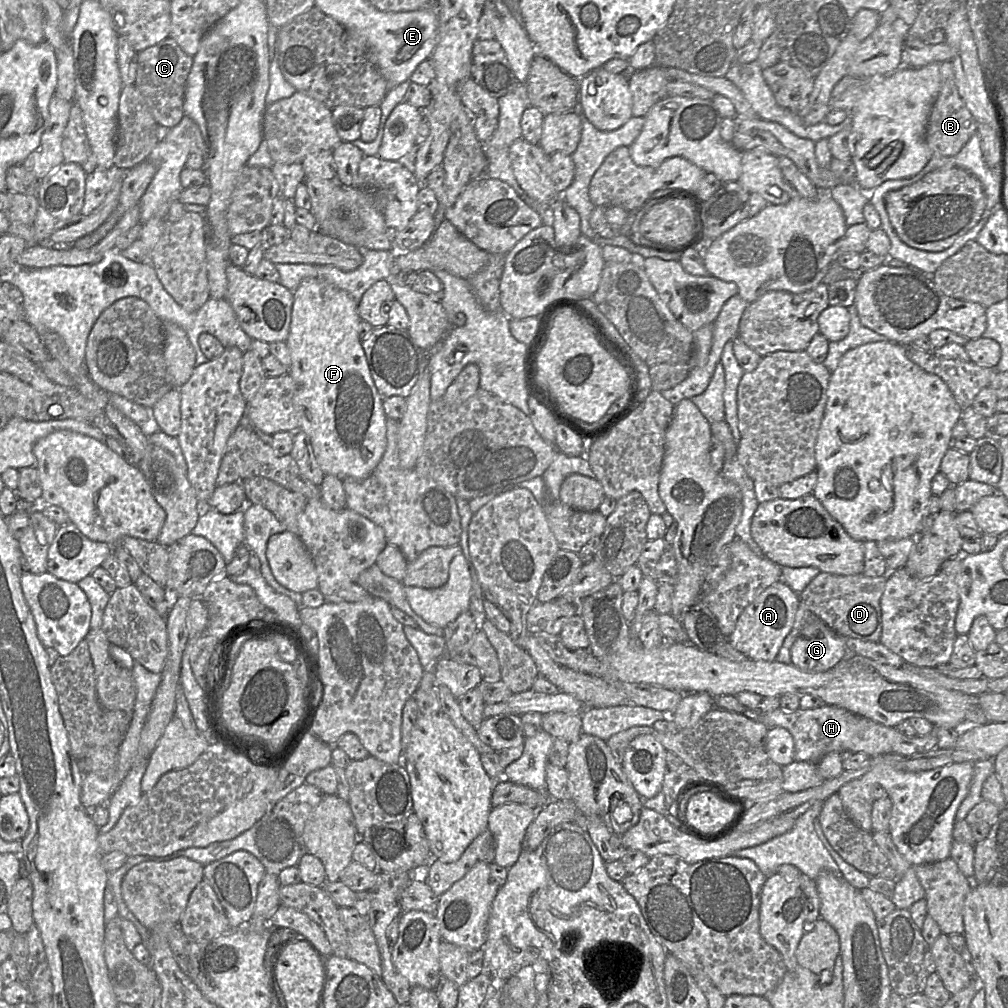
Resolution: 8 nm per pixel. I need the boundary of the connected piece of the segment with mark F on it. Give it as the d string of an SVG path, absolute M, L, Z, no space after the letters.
M306 279L293 292L289 333L285 341L291 357L287 372L296 386L292 405L299 430L307 436L324 475L332 475L340 480L362 480L368 477L378 465L386 448L386 416L382 397L371 378L358 335L358 325L362 319L358 315L357 305L346 291L326 281Z

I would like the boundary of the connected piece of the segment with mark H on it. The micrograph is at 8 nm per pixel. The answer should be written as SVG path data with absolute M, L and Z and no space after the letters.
M827 704L813 709L799 708L793 712L785 712L781 709L758 712L745 708L741 714L751 720L761 722L768 728L782 727L788 730L794 740L795 761L817 763L826 754L833 751L851 751L865 753L870 757L879 757L888 753L911 755L938 748L938 738L933 730L923 736L908 737L894 727L879 724L860 715L852 715L845 709Z

